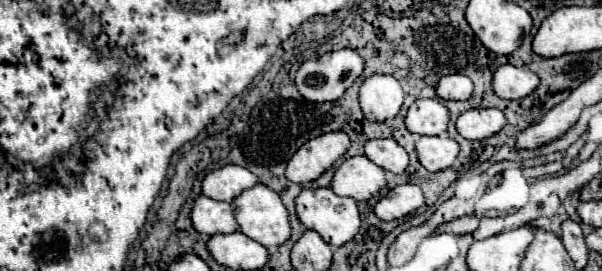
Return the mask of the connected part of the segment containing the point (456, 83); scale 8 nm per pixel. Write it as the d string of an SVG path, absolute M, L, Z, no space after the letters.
M455 73L455 75L447 75L437 83L437 95L441 99L457 99L457 101L465 101L471 97L473 93L473 83L467 75Z

